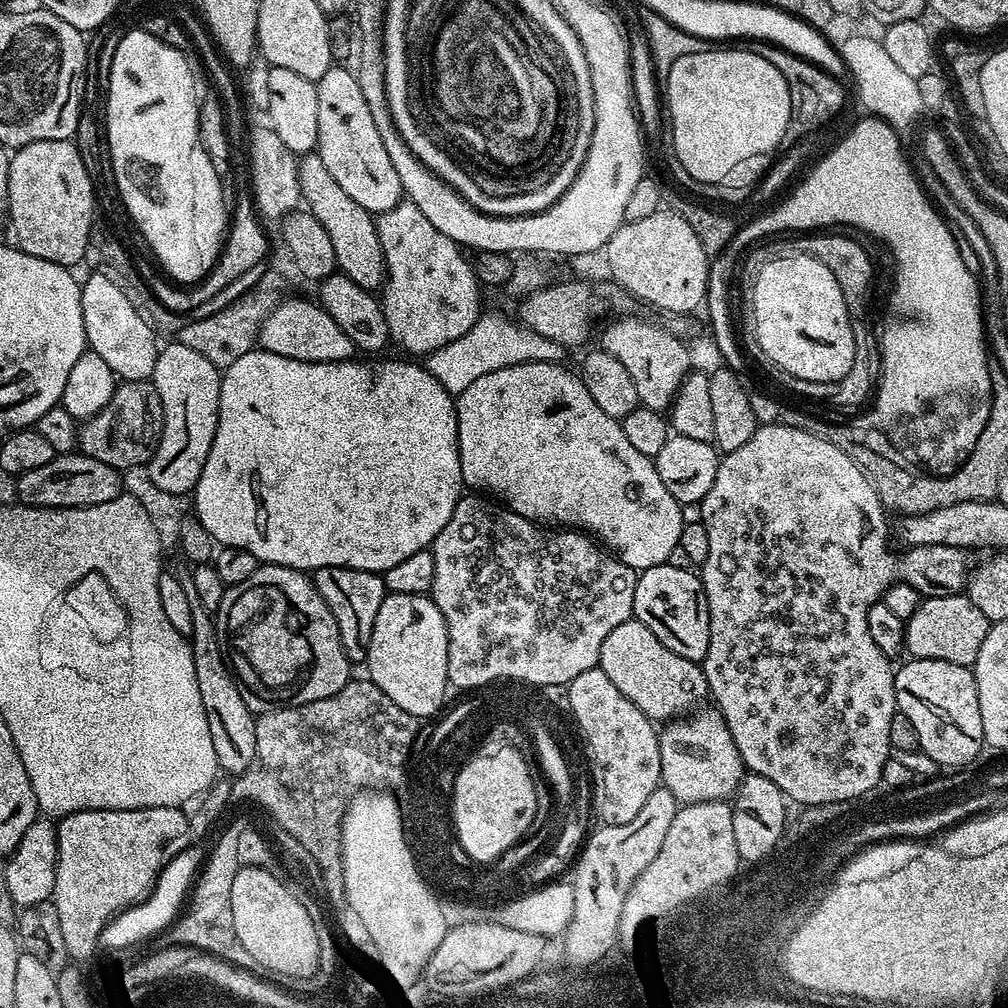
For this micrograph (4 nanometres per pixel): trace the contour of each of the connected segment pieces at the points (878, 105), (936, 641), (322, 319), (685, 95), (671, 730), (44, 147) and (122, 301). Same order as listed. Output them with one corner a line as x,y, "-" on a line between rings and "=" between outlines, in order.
853,34
847,36
841,44
838,44
838,51
844,60
847,75
849,77
852,75
852,80
856,83
860,104
868,111
865,113
885,120
897,130
908,127
924,110
918,80
910,77
910,74
903,72
893,63
893,59
886,54
884,42
=
967,595
930,596
921,599
918,610
904,626
904,647
909,657
917,660
941,660
955,664
975,665
978,650
986,642
990,627
986,615
968,600
=
281,300
276,309
260,327
259,347
270,354
282,354
282,358
294,358
302,362
342,362
353,359
358,349
350,334
330,318
330,314
319,303
308,300
=
717,46
710,54
688,54
678,58
670,66
666,81
668,102
666,108
673,119
674,150
678,162
686,168
691,178
700,183
720,186
725,173
737,162
747,157
760,155
767,157
775,148
781,147
781,140
792,120
792,103
786,78
753,52
726,50
=
715,710
697,711
689,715
683,722
672,722
667,725
665,732
659,733
660,742
660,778
663,787
674,794
681,805
694,802
710,802
711,800
728,800
735,797
736,787
746,775
742,758
738,754
738,746
734,746
734,738
730,738
730,730
726,722
=
72,140
30,142
11,153
8,214
16,231
15,243
34,258
46,258
65,266
83,261
92,234
94,189
82,162
82,154
=
99,270
93,271
91,274
93,276
88,281
85,279
80,289
82,322
84,323
84,338
87,347
96,352
98,358
106,361
106,366
110,366
110,370
114,370
114,374
121,381
151,380
158,351
157,333
152,325
146,322
146,318
142,318
142,314
138,314
138,310
132,305
130,298
126,298
126,294
122,294
122,290
117,284
110,282
110,278
106,278
104,273

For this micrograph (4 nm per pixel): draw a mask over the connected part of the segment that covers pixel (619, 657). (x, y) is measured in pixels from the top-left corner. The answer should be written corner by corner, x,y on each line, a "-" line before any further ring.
635,618
622,622
622,626
606,634
598,667
614,686
618,686
618,690
622,690
625,698
634,702
634,706
653,722
672,722
687,717
701,707
700,699
708,696
703,667
697,661
682,658
674,654
674,650
662,646
658,637

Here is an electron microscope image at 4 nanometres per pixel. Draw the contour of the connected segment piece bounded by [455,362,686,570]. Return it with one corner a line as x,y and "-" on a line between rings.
530,362
494,370
458,393
458,450
465,485
491,494
503,507
530,521
591,534
631,568
666,564
670,550
680,544
685,509
658,478
653,457
642,454
626,439
620,421
598,410
579,375
567,372
564,366
560,362

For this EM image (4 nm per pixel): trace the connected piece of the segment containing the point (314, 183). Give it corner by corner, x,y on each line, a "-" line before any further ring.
315,150
305,152
299,157
296,177
307,211
311,212
314,218
318,218
318,222
322,222
322,230
330,234
339,275
350,278
350,282
362,286
370,293
383,289
386,279
384,255
378,242
373,213
358,206
358,202
354,202
354,198
350,198
350,194
346,194
346,190
338,186
338,181
330,175
330,170
326,170
319,152

